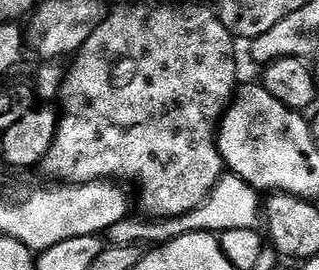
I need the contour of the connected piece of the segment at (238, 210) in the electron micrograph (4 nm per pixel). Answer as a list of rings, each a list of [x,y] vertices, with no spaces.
[[[232,173],[222,174],[221,179],[213,187],[213,191],[204,203],[188,214],[181,214],[177,218],[154,219],[152,217],[140,217],[131,215],[121,222],[116,222],[115,225],[110,227],[105,233],[106,240],[111,244],[135,244],[135,245],[160,245],[162,243],[169,243],[175,236],[186,235],[187,233],[197,231],[210,231],[213,234],[220,235],[227,229],[253,229],[260,222],[261,219],[261,201],[258,192],[253,190],[249,183],[245,183],[237,175]]]

